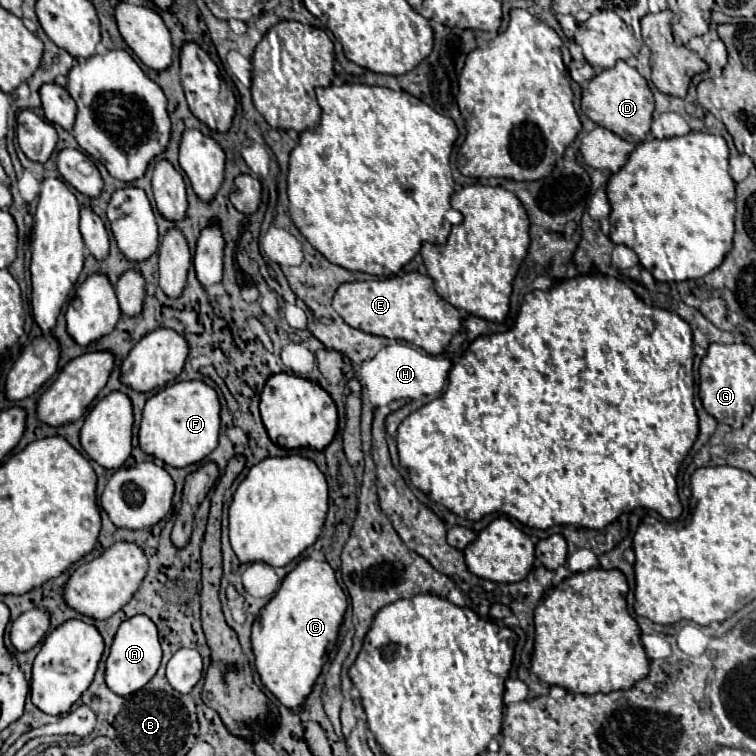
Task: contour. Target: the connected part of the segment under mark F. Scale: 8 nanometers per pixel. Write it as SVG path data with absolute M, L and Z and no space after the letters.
M201 380L175 382L147 400L139 426L139 448L169 466L185 468L217 448L219 424L219 398L211 386Z

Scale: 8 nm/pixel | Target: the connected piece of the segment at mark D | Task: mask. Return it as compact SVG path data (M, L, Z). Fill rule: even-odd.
M619 60L613 68L601 70L583 90L581 98L581 110L599 126L615 132L627 142L639 144L647 138L651 120L653 120L653 96L647 86L647 80L631 68L627 62Z

